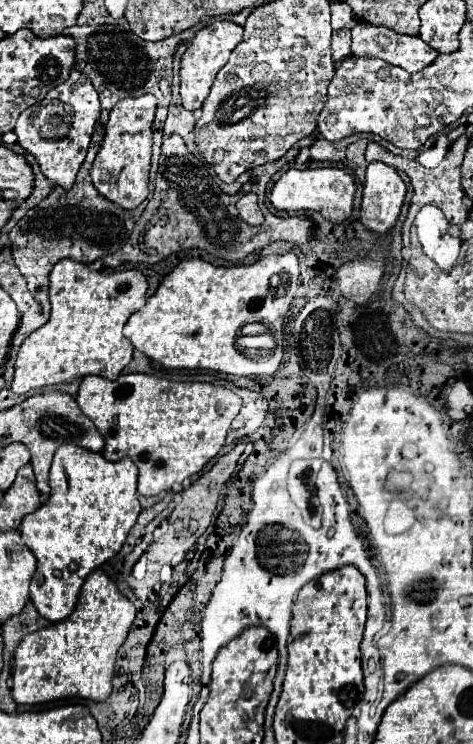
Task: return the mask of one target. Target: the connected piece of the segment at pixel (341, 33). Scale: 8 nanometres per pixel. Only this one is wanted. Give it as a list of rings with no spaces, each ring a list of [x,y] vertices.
[[[341,28],[341,30],[333,30],[333,38],[331,38],[331,58],[335,62],[347,58],[351,54],[351,30]]]

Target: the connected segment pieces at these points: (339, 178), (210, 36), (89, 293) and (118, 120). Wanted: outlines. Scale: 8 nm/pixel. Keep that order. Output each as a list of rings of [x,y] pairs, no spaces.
[[[309,168],[309,170],[287,170],[271,190],[271,204],[277,210],[315,210],[325,220],[341,224],[351,216],[355,196],[353,178],[341,168]]]
[[[217,20],[195,34],[191,46],[187,48],[181,60],[181,100],[185,110],[199,110],[203,106],[217,72],[227,64],[229,54],[241,42],[241,38],[243,38],[243,28],[229,20]]]
[[[61,260],[53,266],[49,274],[49,298],[51,298],[51,318],[45,326],[29,334],[15,360],[15,378],[11,390],[15,394],[27,394],[29,390],[69,384],[77,378],[95,374],[107,380],[117,380],[123,368],[131,362],[133,344],[123,336],[123,326],[129,316],[141,310],[147,302],[147,280],[139,270],[121,270],[121,272],[93,272],[89,266],[77,260]]]
[[[151,94],[139,98],[125,98],[113,106],[109,122],[105,126],[105,138],[101,150],[93,162],[91,178],[93,186],[101,196],[115,202],[117,206],[131,210],[137,208],[149,194],[149,166],[151,166],[151,138],[153,138],[153,118],[155,118],[157,98]]]

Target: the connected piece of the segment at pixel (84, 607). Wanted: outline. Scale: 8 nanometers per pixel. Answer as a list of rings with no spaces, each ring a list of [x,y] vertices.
[[[93,570],[69,618],[19,640],[13,664],[13,700],[17,704],[43,704],[69,696],[95,702],[109,698],[117,650],[125,642],[133,620],[135,606],[103,570]]]

